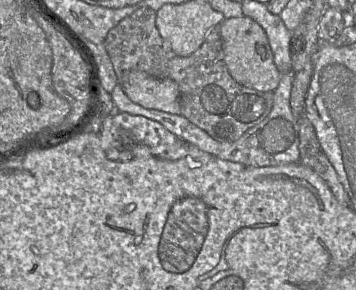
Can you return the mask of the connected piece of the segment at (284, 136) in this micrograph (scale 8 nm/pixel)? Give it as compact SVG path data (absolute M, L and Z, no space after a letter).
M290 71L281 74L278 87L273 92L273 106L269 115L259 124L248 129L234 142L219 142L210 137L205 131L188 121L182 115L174 115L154 109L146 109L131 101L117 84L112 91L111 98L115 111L140 115L160 123L168 131L188 144L223 160L241 163L245 166L265 167L299 162L299 126L298 119L293 115L290 106L290 94L295 73Z

